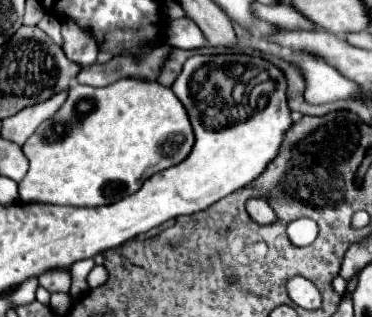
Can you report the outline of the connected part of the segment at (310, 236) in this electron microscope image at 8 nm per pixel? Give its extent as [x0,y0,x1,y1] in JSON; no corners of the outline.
[287,219,318,247]

